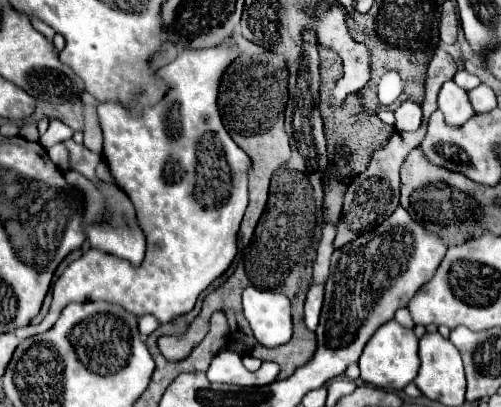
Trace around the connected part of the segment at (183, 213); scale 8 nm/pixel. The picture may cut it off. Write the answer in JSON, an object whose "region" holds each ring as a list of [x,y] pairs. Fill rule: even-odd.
{"region":[[[224,40],[220,46],[214,48],[204,48],[204,50],[182,50],[174,62],[164,66],[160,70],[160,76],[168,84],[168,94],[166,98],[150,108],[144,110],[140,116],[132,116],[122,104],[100,104],[98,106],[98,116],[104,132],[104,160],[108,162],[116,182],[126,190],[130,196],[142,230],[146,232],[146,258],[142,266],[134,268],[126,260],[114,258],[112,254],[104,254],[100,250],[88,250],[82,254],[82,258],[74,260],[54,282],[52,294],[54,300],[50,304],[50,310],[46,318],[38,326],[24,326],[18,328],[16,334],[20,340],[40,334],[48,328],[54,326],[58,320],[62,308],[70,302],[94,302],[94,300],[106,300],[106,302],[118,302],[120,306],[126,306],[132,314],[144,316],[144,314],[154,314],[162,324],[170,322],[172,318],[186,314],[194,308],[198,296],[218,278],[222,276],[228,266],[232,264],[236,252],[238,252],[238,228],[244,216],[244,210],[248,206],[248,168],[250,168],[250,158],[246,158],[246,152],[236,146],[236,142],[230,138],[222,124],[222,116],[218,110],[218,96],[220,96],[220,82],[226,72],[226,68],[240,56],[240,50],[236,44],[230,40]],[[202,134],[218,134],[218,142],[222,142],[222,150],[226,150],[226,162],[230,162],[230,170],[234,170],[234,194],[230,194],[230,202],[226,206],[202,206],[198,198],[194,198],[194,190],[198,190],[198,182],[194,182],[194,170],[198,170],[198,158],[194,158],[194,150],[198,150],[198,138]],[[152,268],[158,272],[150,276]]]}

